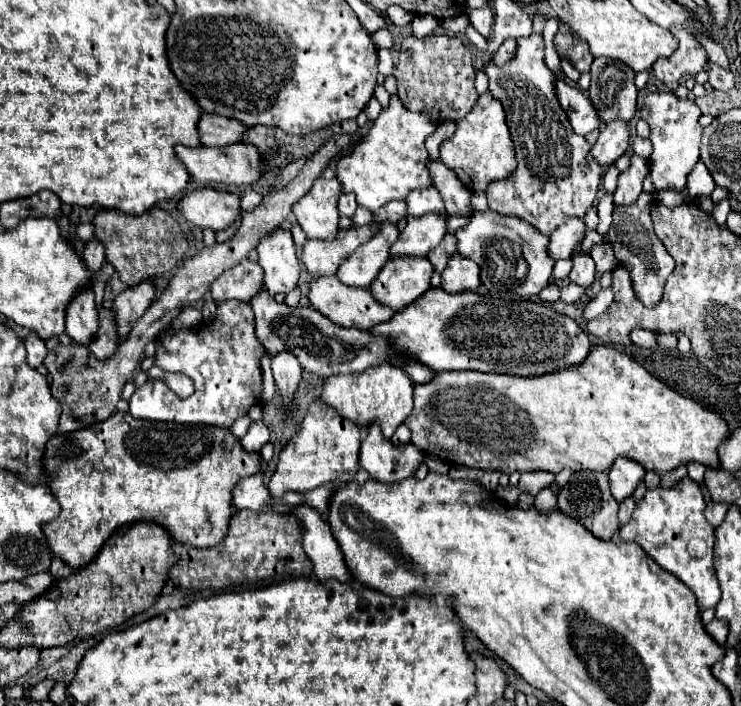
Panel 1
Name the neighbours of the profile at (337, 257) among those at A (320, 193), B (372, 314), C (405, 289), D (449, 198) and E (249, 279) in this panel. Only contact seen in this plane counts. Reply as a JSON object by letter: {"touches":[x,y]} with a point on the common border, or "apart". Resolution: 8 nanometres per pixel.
{"A":{"touches":[324,239]},"B":{"touches":[324,276]},"C":"apart","D":"apart","E":"apart"}

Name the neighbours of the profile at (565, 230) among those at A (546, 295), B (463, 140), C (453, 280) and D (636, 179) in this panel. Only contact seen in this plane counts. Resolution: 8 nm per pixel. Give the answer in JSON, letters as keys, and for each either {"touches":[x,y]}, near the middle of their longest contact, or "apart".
{"A":"apart","B":"apart","C":"apart","D":"apart"}

